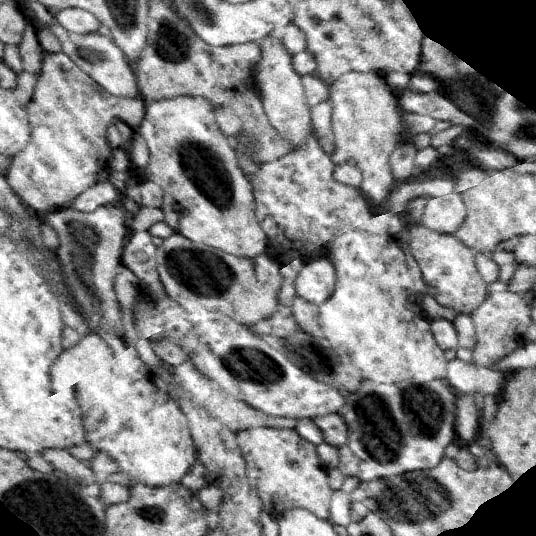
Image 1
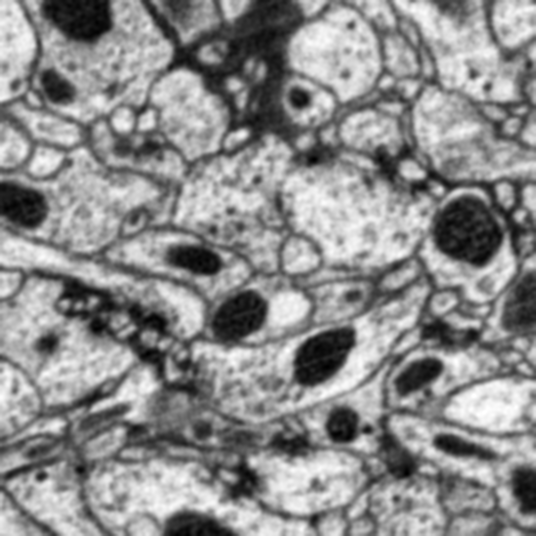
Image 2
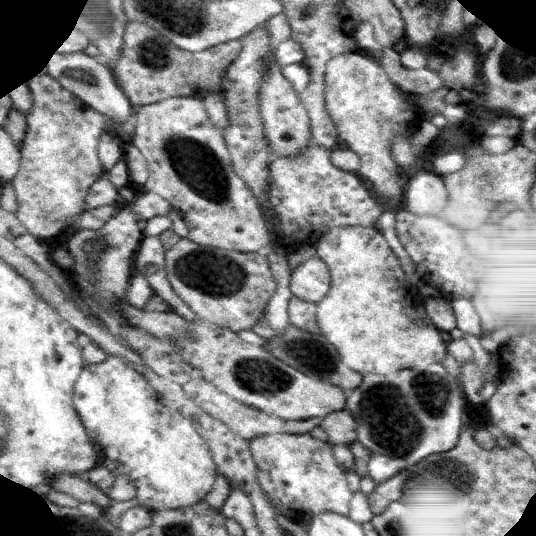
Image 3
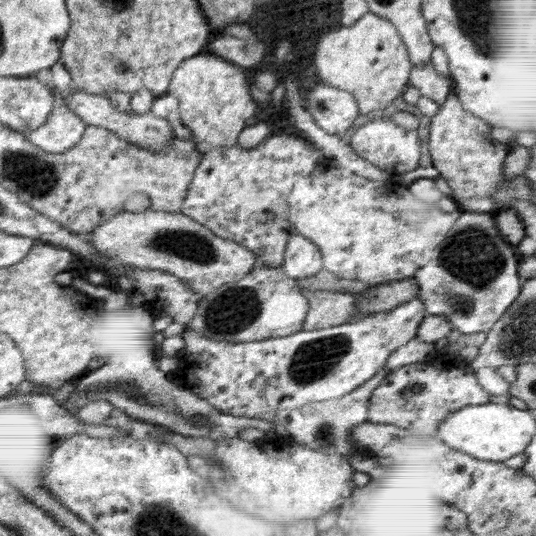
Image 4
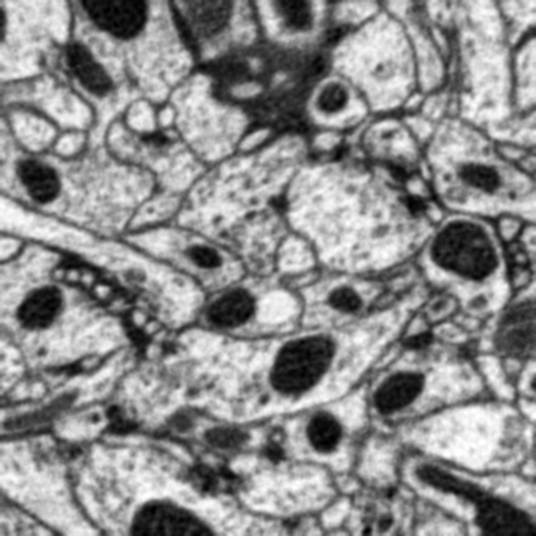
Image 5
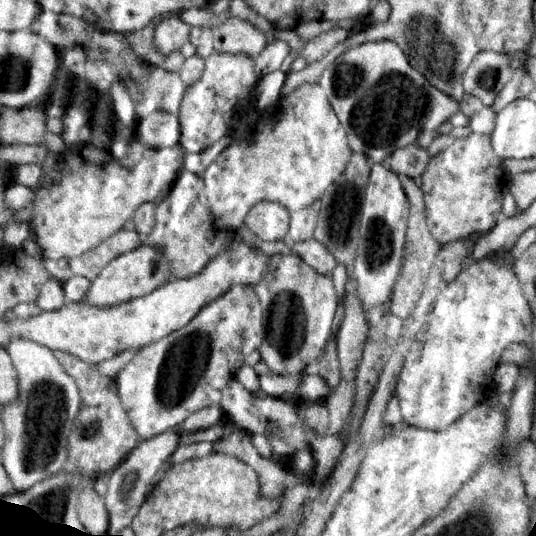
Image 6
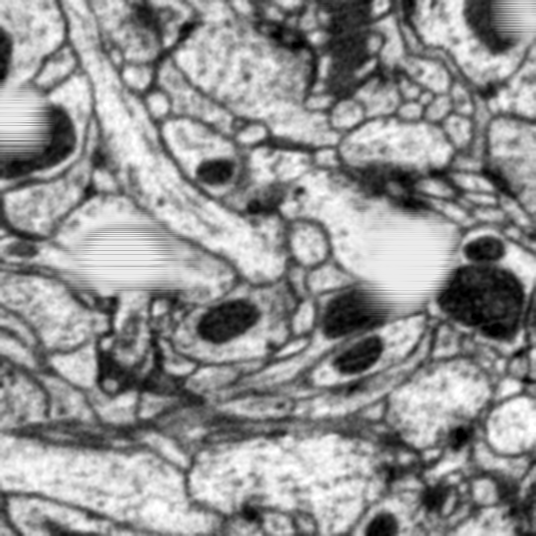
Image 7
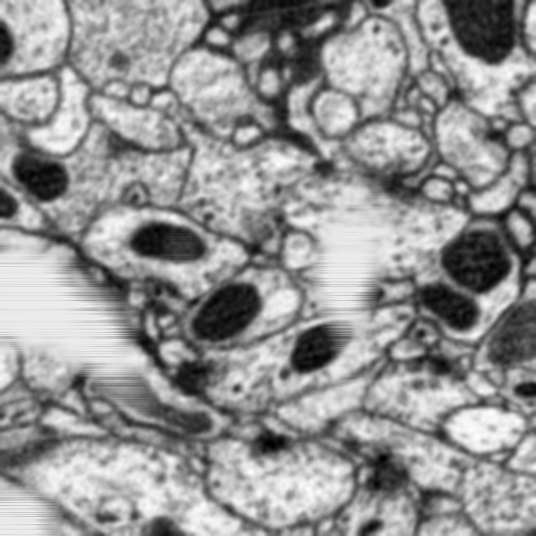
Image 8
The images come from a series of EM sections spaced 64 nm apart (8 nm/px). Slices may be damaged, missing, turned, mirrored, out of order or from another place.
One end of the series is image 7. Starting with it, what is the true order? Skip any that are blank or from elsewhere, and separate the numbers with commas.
7, 6, 3, 1, 8, 4, 2, 5

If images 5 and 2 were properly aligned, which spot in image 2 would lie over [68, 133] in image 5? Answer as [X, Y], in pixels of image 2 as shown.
[44, 154]

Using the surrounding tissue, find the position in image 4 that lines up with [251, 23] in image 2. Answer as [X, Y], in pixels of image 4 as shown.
[281, 23]

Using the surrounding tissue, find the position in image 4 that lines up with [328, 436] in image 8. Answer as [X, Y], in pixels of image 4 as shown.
[330, 439]

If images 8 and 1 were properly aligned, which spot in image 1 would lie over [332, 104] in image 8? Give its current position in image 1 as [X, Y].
[447, 203]

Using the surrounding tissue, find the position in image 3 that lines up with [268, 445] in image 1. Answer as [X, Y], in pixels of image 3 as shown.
[281, 449]

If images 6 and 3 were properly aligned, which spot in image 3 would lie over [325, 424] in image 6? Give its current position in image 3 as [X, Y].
[103, 286]

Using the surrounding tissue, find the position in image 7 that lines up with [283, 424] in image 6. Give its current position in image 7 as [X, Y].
[132, 357]

